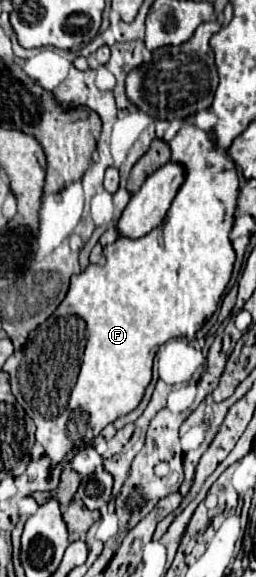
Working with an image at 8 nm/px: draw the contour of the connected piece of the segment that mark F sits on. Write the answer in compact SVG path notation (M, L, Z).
M192 130L192 132L178 132L178 136L170 142L170 148L172 148L172 156L184 156L184 184L180 186L164 222L154 228L150 234L138 238L138 240L130 240L130 238L118 238L114 244L108 244L104 246L104 262L102 264L90 264L82 274L78 276L72 276L70 280L70 288L68 288L68 294L66 298L62 300L62 304L56 308L56 312L40 326L40 330L34 332L34 336L30 336L30 342L26 342L24 346L24 358L22 358L22 366L18 368L20 372L20 392L22 392L22 398L24 398L24 404L22 408L26 410L26 414L34 420L36 424L36 442L42 444L44 448L44 454L50 458L52 466L60 464L64 460L64 456L68 452L72 452L76 446L82 446L82 444L90 444L92 438L96 438L110 422L114 422L116 418L120 416L126 416L128 412L136 410L138 404L142 402L144 398L144 392L146 392L146 386L150 384L150 378L152 378L152 360L154 360L154 354L156 350L170 338L194 338L194 334L204 326L206 320L212 318L212 314L216 312L218 308L218 302L230 282L230 276L232 276L232 266L234 266L234 248L230 244L230 228L232 228L232 222L234 222L234 210L236 210L236 200L238 200L238 172L234 168L234 162L226 156L224 150L216 148L214 142L210 140L210 134L208 132L198 132L198 130Z

